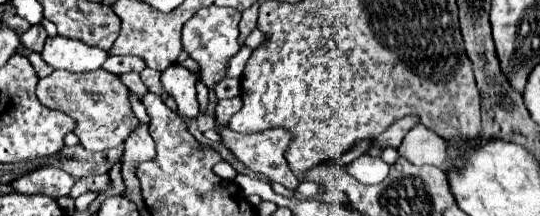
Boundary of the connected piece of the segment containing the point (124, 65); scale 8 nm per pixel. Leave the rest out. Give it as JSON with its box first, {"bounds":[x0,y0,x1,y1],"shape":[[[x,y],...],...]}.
{"bounds":[101,57,145,75],"shape":[[[111,57],[107,59],[101,69],[113,73],[113,75],[123,75],[123,73],[141,73],[145,67],[143,67],[143,61],[141,59],[133,59],[133,57]]]}

